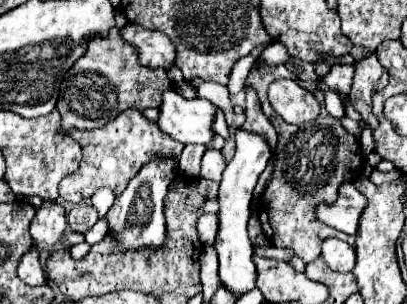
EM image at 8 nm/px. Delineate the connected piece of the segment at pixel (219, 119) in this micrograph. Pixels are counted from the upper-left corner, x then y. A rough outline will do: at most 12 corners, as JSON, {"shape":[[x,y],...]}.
{"shape":[[220,108],[216,110],[214,132],[228,140],[230,128],[224,122],[224,114]]}

